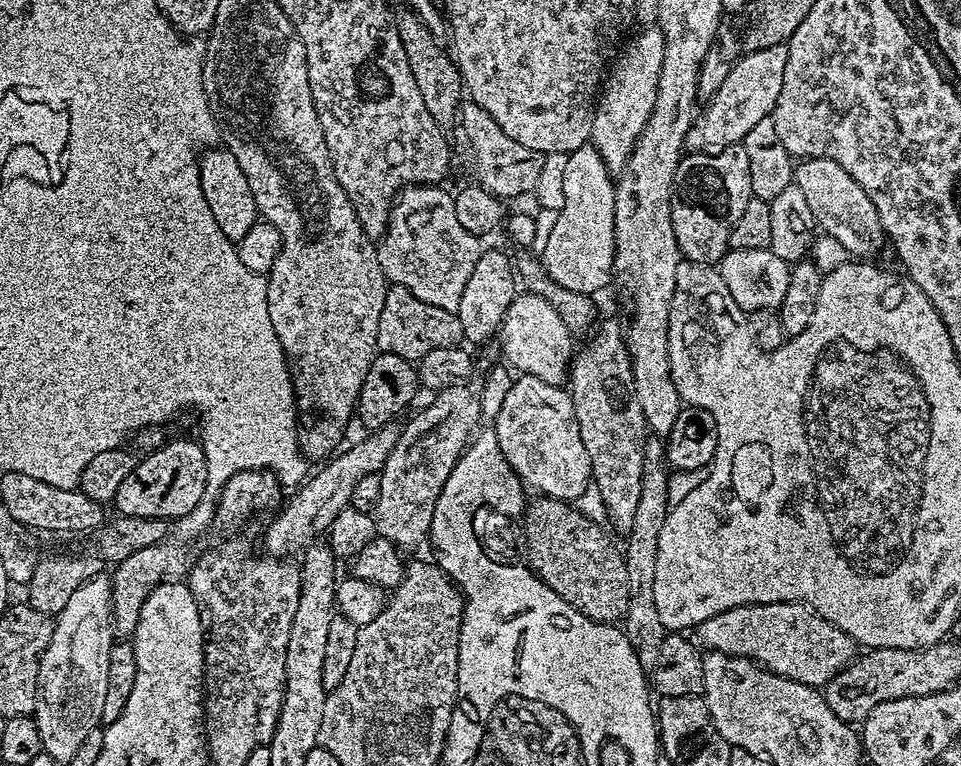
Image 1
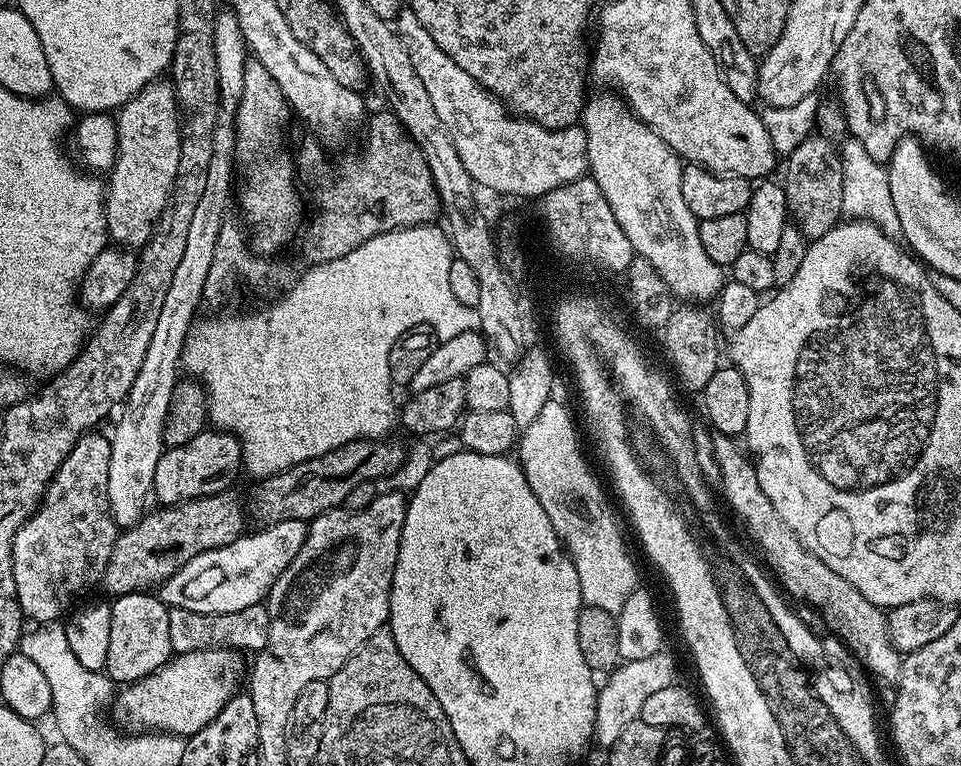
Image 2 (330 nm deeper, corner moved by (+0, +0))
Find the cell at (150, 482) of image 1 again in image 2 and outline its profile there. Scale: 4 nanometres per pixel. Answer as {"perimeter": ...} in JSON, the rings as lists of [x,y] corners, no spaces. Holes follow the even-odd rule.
{"perimeter":[[[205,430],[190,438],[190,442],[163,452],[158,462],[158,470],[154,470],[152,496],[160,506],[213,496],[229,491],[233,487],[236,475],[241,475],[241,472],[240,444],[236,437],[230,432]]]}

